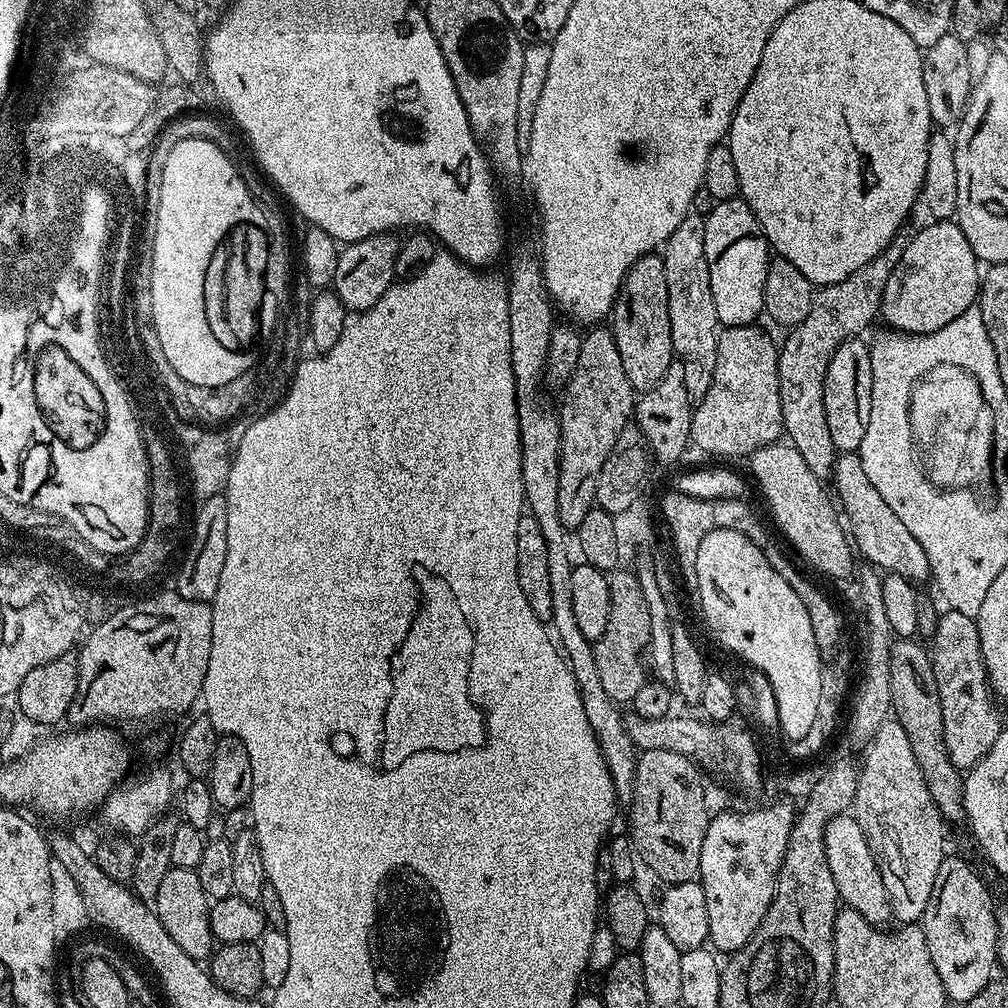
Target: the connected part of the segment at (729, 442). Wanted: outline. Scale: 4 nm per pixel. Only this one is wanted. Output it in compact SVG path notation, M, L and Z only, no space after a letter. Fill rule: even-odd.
M743 324L721 331L716 351L716 365L710 382L710 390L695 405L692 413L691 443L712 456L751 457L762 446L775 444L785 435L782 418L782 402L778 390L778 351L777 341L772 341L760 326Z

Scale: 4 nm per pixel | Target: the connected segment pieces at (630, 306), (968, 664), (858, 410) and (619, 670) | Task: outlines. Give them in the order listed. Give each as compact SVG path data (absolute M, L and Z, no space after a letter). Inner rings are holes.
M649 254L634 262L616 295L610 313L610 327L618 346L618 358L622 358L622 370L626 370L633 393L643 394L658 386L662 374L666 374L674 362L663 255Z
M945 611L937 622L937 634L930 642L930 655L942 702L942 726L950 762L961 770L973 768L987 754L990 746L994 746L1002 727L996 713L997 701L988 686L988 672L984 668L975 619L966 614Z
M860 338L843 340L830 358L830 370L826 370L824 405L826 426L830 426L830 438L834 438L837 453L859 453L862 437L866 435L866 422L870 422L870 350Z
M635 571L607 573L610 586L610 618L602 638L595 641L598 678L617 705L627 705L642 690L646 679L646 653L650 642L650 606L646 606L646 594L642 594L642 582Z

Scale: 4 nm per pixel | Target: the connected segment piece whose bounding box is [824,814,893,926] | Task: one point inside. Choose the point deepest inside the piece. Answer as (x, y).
(852, 862)

